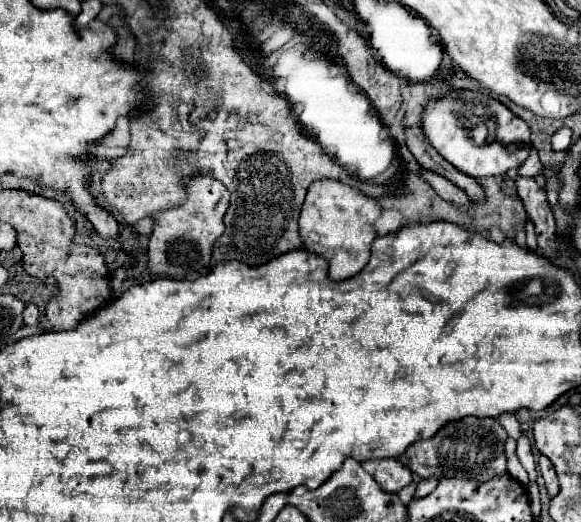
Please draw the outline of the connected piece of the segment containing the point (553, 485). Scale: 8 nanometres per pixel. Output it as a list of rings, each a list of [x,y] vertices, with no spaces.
[[[544,455],[538,459],[538,471],[540,471],[540,475],[542,475],[544,483],[546,483],[548,495],[550,495],[550,497],[556,497],[558,491],[560,491],[560,487],[558,487],[558,477],[556,477],[556,471],[554,471],[552,463],[550,463]]]

